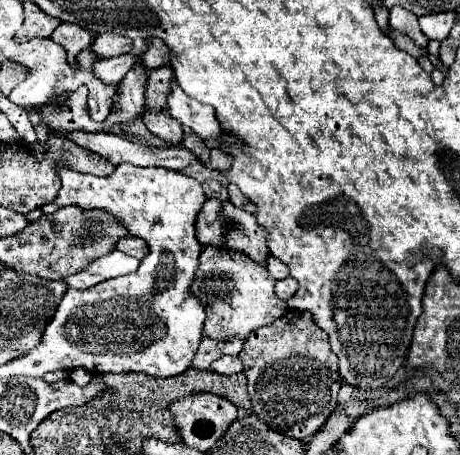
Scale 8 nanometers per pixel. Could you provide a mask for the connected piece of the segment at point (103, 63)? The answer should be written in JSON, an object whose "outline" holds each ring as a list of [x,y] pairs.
{"outline":[[[129,52],[125,56],[115,56],[99,60],[93,66],[93,74],[97,74],[97,78],[105,80],[107,84],[115,84],[115,82],[119,82],[127,74],[127,70],[133,66],[134,62],[141,62],[142,55],[135,56],[133,52]]]}

